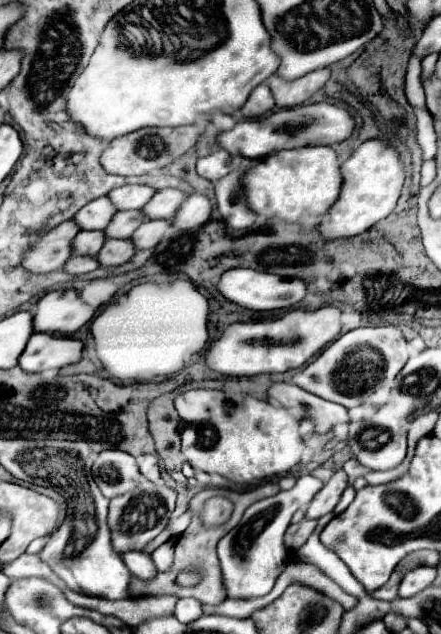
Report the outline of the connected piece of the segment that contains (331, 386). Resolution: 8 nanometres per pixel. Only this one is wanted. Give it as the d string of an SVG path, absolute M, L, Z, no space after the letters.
M397 326L355 328L337 338L311 364L301 368L291 382L315 396L337 402L345 408L355 408L365 402L363 398L367 394L373 394L379 386L391 382L401 372L407 358L407 340Z

